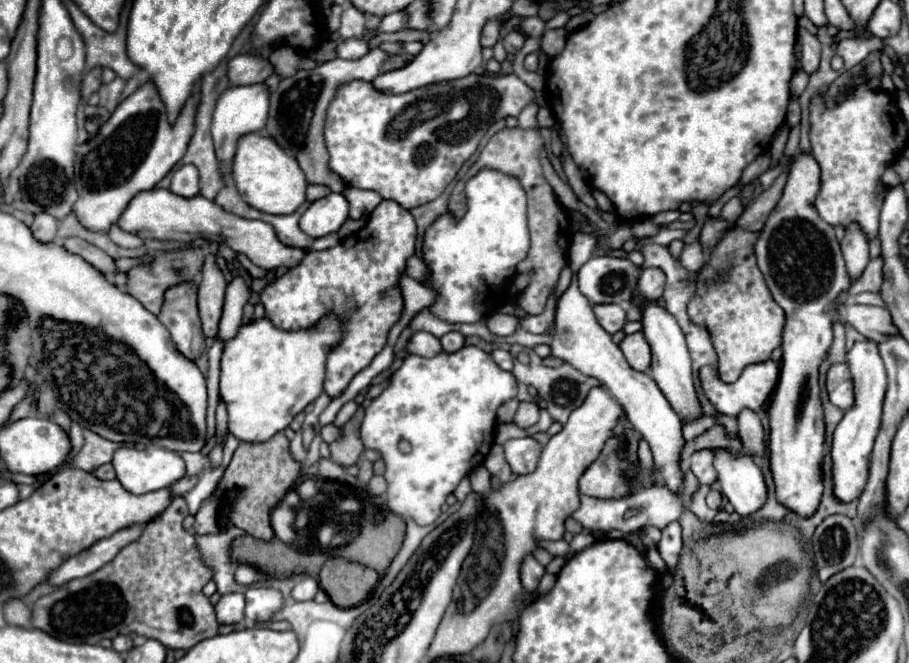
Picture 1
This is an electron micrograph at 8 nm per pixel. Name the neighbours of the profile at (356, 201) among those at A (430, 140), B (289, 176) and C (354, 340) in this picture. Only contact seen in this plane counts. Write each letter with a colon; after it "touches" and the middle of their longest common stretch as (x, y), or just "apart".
A: touches (366, 189)
B: apart
C: touches (374, 208)

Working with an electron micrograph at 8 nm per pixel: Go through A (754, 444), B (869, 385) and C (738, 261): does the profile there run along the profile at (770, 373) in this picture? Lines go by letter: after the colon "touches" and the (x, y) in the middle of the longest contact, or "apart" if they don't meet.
A: touches (747, 408)
B: apart
C: touches (728, 382)

